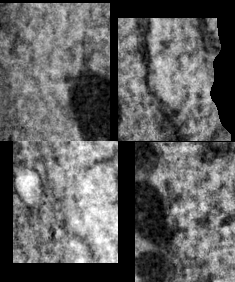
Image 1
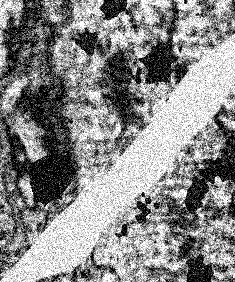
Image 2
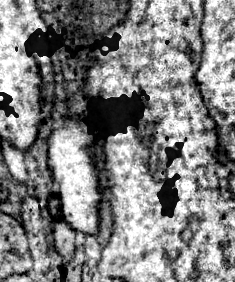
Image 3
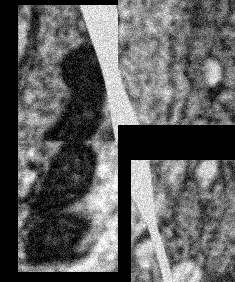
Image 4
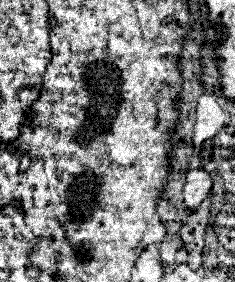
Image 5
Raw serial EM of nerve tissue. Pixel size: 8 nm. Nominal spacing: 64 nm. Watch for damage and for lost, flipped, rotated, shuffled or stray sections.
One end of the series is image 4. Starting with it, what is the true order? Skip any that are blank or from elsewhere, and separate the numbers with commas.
4, 1, 5, 2, 3

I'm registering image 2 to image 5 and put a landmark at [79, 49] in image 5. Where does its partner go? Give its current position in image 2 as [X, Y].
[135, 32]

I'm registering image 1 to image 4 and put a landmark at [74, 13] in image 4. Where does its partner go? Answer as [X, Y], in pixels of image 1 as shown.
[94, 37]

